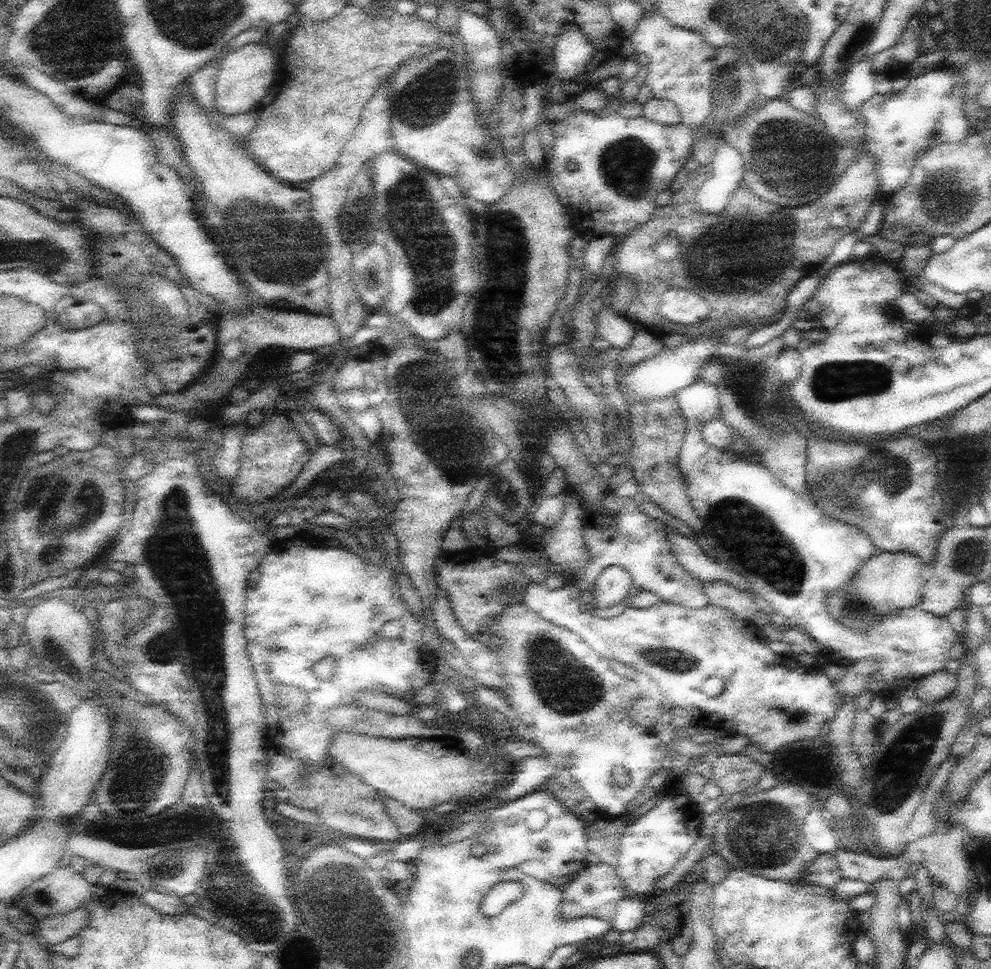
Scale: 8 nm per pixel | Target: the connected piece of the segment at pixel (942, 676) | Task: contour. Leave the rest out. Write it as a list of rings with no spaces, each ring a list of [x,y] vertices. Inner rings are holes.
[[[940,670],[918,680],[915,688],[916,694],[924,705],[942,702],[954,692],[958,679],[956,675]]]

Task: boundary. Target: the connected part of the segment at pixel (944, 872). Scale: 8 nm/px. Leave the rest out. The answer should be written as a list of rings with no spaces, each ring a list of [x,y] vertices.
[[[938,819],[934,832],[917,841],[910,839],[909,844],[905,847],[905,852],[901,856],[882,857],[865,850],[859,852],[846,850],[842,846],[838,846],[834,854],[838,859],[843,878],[861,880],[868,884],[873,884],[873,882],[883,878],[892,879],[900,883],[904,878],[914,876],[917,870],[923,866],[928,869],[930,876],[938,876],[946,884],[947,888],[956,894],[959,901],[955,911],[961,917],[967,917],[974,906],[971,906],[971,902],[967,898],[967,890],[972,882],[970,880],[972,862],[970,862],[971,855],[966,851],[966,845],[974,839],[975,836],[966,827],[951,825],[944,819]]]

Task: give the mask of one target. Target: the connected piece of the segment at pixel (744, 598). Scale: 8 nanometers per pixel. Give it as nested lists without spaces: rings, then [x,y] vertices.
[[[724,580],[704,583],[704,592],[710,605],[729,608],[742,620],[752,621],[759,611],[754,593],[740,590]]]

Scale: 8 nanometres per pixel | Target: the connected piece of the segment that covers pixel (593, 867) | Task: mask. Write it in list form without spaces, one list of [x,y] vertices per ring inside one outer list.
[[[602,861],[597,864],[588,864],[575,874],[573,880],[563,886],[564,900],[560,914],[563,914],[566,919],[596,917],[599,920],[612,920],[616,916],[618,902],[628,895],[626,888],[614,865]]]

